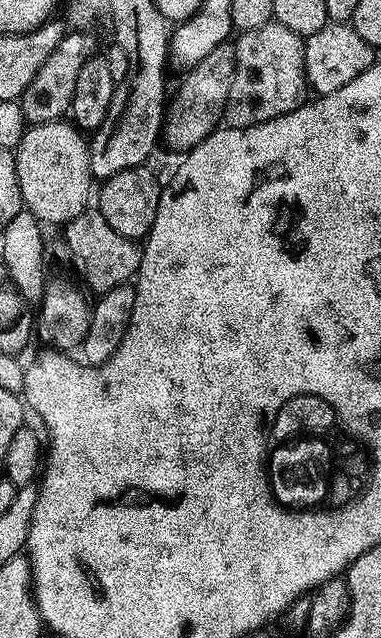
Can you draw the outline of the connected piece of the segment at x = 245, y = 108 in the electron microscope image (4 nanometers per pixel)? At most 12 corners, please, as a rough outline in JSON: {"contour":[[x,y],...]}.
{"contour":[[269,23],[235,38],[222,118],[245,129],[306,93],[304,43]]}

